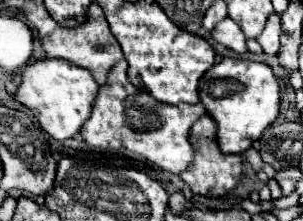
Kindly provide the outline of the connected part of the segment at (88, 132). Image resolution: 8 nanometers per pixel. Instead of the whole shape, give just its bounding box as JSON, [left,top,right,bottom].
[80,60,206,174]

